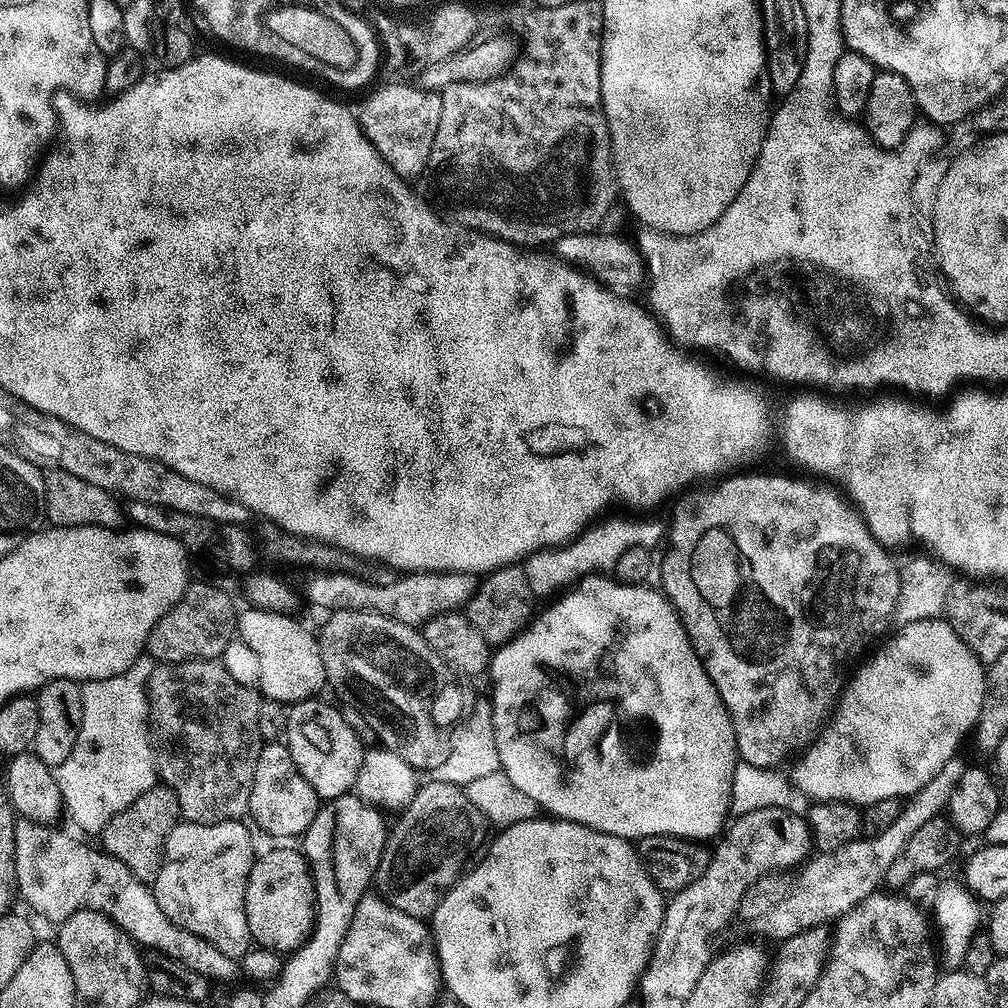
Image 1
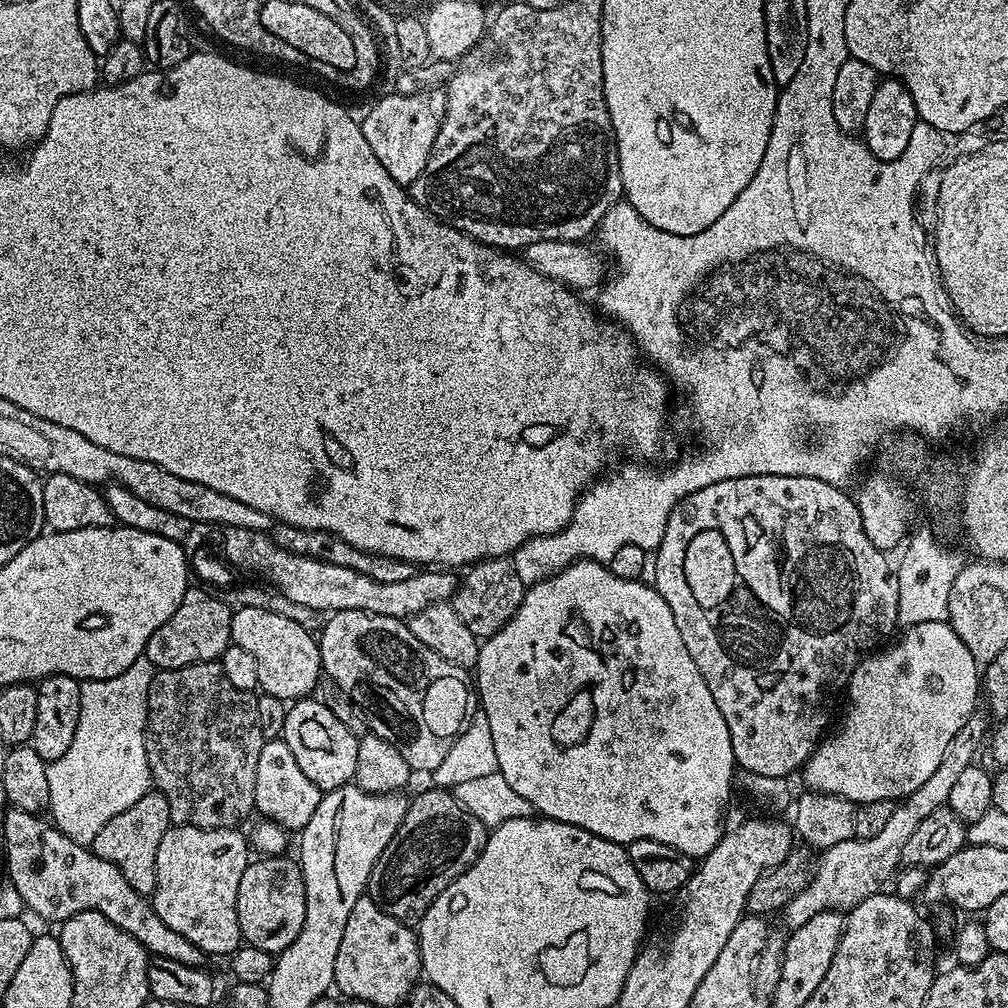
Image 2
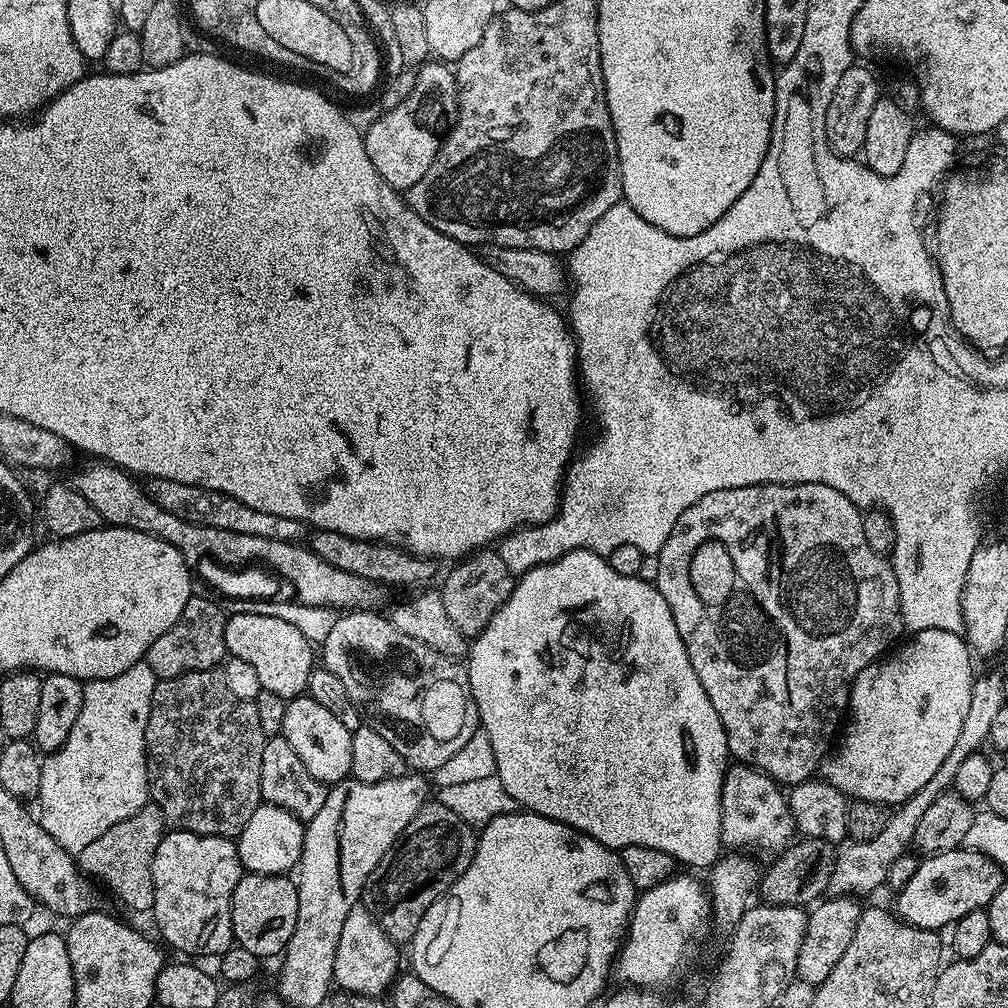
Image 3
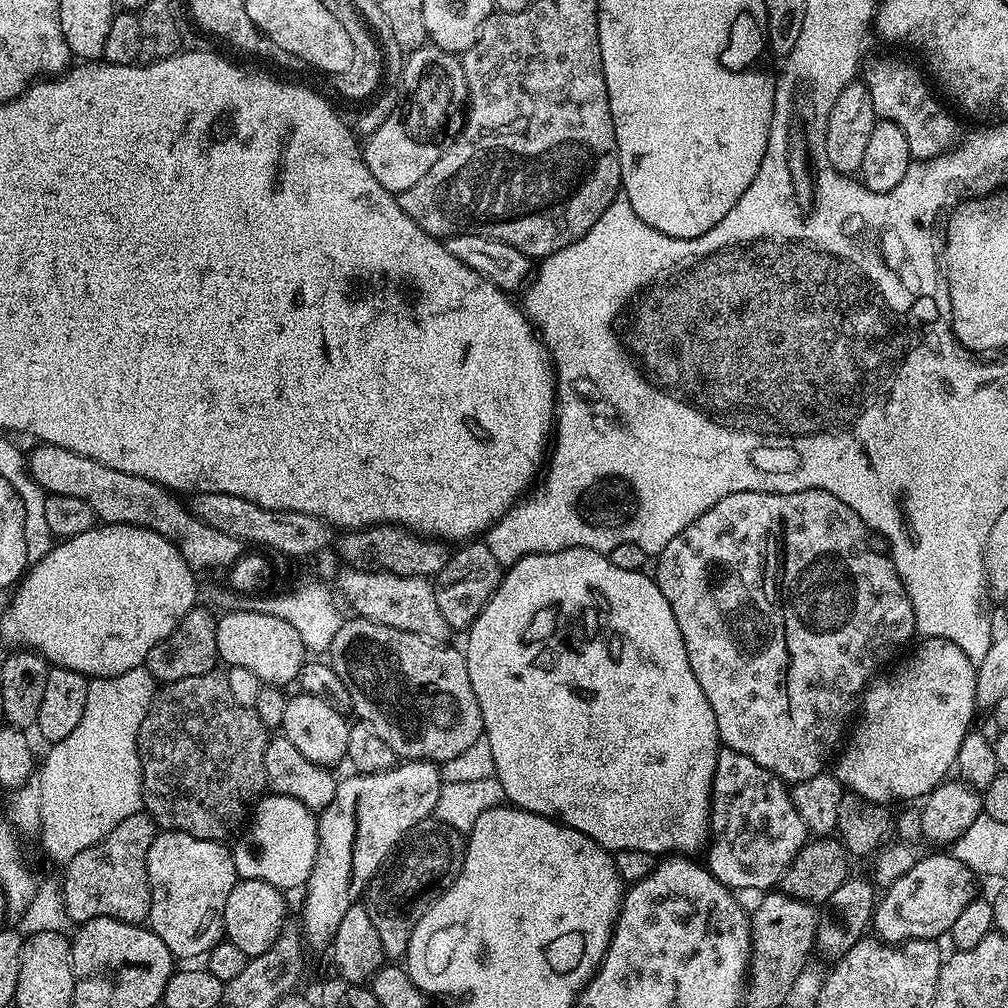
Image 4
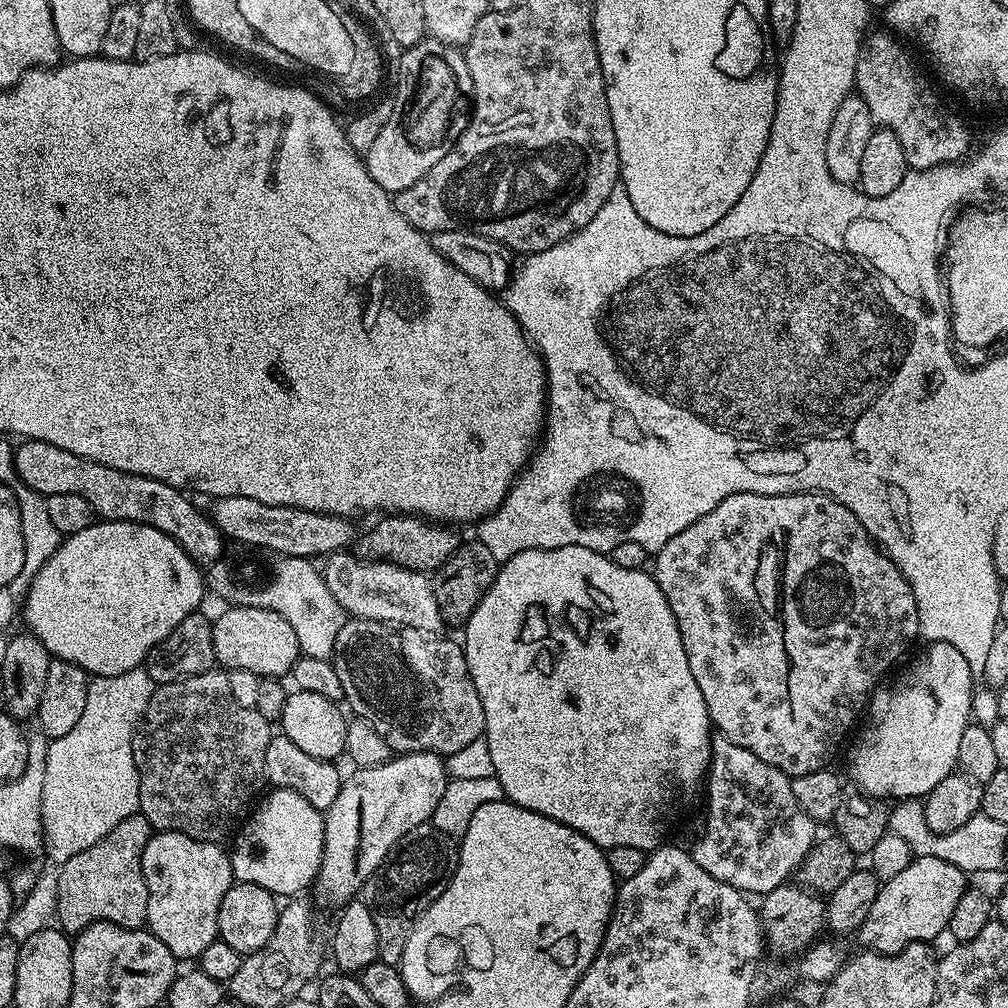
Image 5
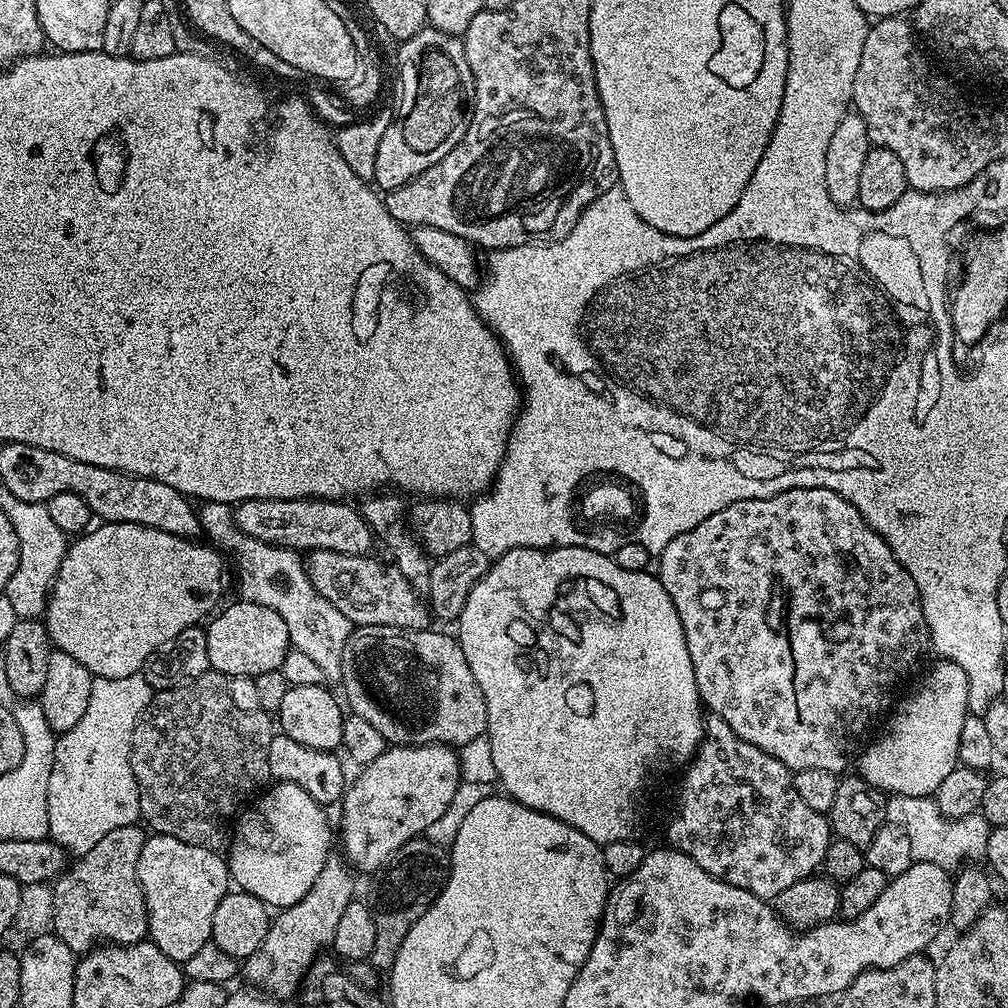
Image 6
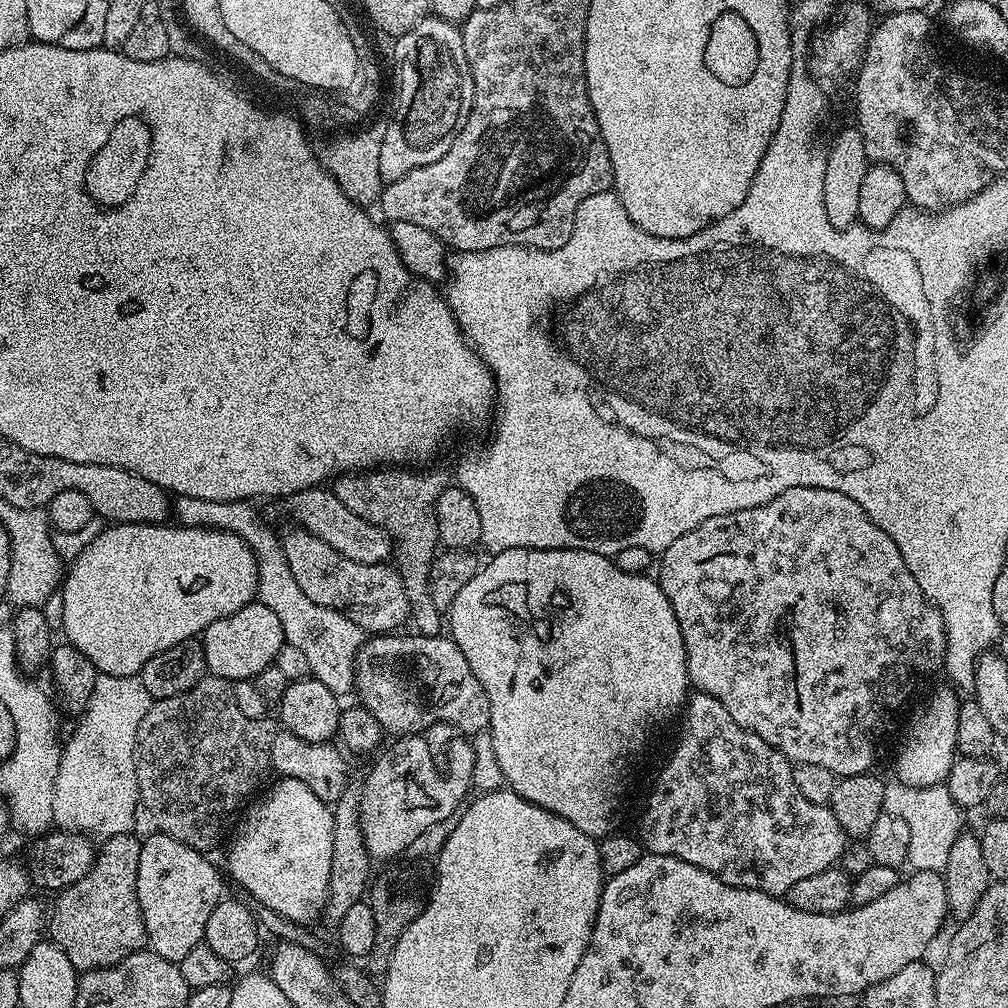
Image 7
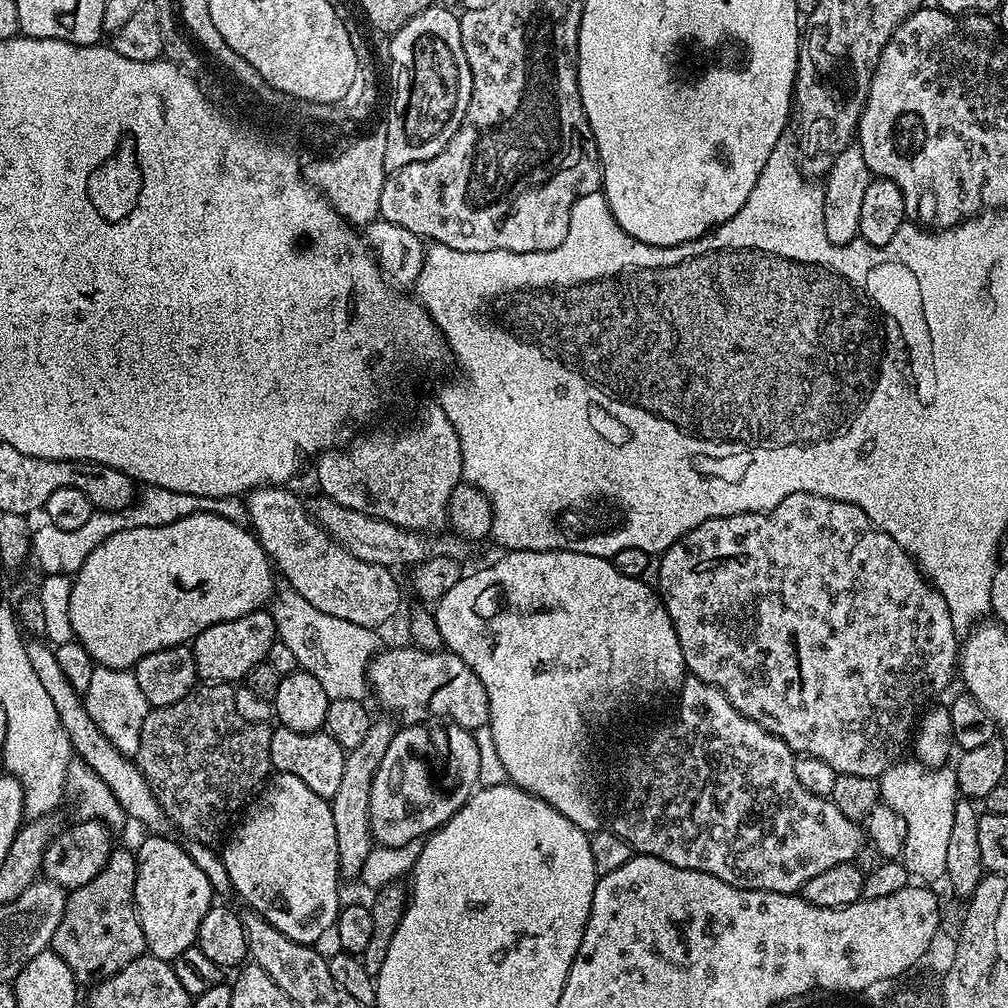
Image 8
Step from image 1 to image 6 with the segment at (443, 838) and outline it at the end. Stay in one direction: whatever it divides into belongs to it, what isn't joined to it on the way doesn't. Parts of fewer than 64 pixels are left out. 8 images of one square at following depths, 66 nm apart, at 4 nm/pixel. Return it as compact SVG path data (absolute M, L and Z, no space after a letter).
M427 838L406 842L390 857L384 867L371 877L372 900L370 907L374 918L374 950L370 957L377 970L391 970L394 958L406 938L406 934L426 914L426 910L438 898L448 880L450 856L445 845L435 844Z

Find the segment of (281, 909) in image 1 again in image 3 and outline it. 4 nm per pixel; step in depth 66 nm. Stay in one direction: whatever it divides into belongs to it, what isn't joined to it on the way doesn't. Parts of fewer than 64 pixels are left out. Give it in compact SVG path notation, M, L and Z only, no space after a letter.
M249 872L241 876L238 886L232 892L232 939L239 947L250 950L258 958L264 956L279 957L287 949L290 938L298 922L297 881L291 875L267 876Z

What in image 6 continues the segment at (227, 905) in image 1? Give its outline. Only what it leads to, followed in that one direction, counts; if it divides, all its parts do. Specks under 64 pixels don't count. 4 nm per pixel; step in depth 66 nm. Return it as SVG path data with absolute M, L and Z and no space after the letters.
M149 835L142 846L142 854L138 854L138 882L142 886L142 894L144 895L146 910L148 911L148 936L152 943L158 946L158 950L162 950L162 954L166 954L166 958L177 962L189 960L200 947L210 943L212 927L214 926L214 910L218 910L218 902L222 902L224 895L230 891L228 861L220 852L212 852L210 849L202 846L190 846L190 842L182 842L173 836Z

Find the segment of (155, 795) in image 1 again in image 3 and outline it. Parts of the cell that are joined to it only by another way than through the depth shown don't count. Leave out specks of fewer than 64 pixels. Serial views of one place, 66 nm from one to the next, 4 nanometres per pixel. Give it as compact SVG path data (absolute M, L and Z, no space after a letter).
M149 802L138 814L122 818L118 826L110 826L106 834L94 838L86 850L78 853L78 868L88 878L97 876L130 911L151 913L154 902L152 863L165 831L166 821L160 808Z

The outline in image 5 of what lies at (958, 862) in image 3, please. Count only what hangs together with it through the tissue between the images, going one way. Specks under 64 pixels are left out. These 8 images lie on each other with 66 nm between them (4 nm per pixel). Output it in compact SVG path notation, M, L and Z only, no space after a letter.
M920 857L911 860L894 878L881 883L878 898L866 914L858 939L865 949L895 956L911 944L935 941L935 936L944 936L950 918L958 907L958 898L969 887L965 871L942 858Z

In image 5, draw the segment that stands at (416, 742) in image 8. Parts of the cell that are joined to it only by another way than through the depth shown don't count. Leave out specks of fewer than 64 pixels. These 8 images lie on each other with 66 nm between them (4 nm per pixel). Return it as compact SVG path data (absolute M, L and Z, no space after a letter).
M410 752L407 754L393 755L391 760L387 760L382 766L374 766L373 768L356 768L353 776L345 775L343 777L340 789L338 790L338 798L334 798L334 806L330 806L324 813L324 853L322 854L322 862L320 863L320 873L316 875L314 881L315 891L320 891L320 896L328 904L336 904L335 906L343 906L353 899L363 889L365 882L368 881L377 868L388 856L388 851L401 840L407 832L413 832L415 828L427 825L432 819L434 810L438 806L438 800L442 798L442 792L446 790L449 782L449 773L445 761L437 756L435 752Z

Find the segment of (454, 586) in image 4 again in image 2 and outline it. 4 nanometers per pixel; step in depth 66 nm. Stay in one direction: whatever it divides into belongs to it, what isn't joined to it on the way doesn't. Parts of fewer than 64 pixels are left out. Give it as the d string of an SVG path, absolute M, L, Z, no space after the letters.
M497 558L495 560L481 560L469 567L462 583L457 587L456 595L450 603L453 610L466 622L470 634L478 638L493 636L522 606L526 586L522 578L518 578L518 570L514 570L511 559Z

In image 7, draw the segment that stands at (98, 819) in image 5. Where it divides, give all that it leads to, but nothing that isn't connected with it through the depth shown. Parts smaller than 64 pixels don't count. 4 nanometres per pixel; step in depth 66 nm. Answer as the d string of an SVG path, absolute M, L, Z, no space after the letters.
M97 675L94 682L94 694L90 694L90 702L84 708L80 725L76 728L76 733L72 737L63 741L60 750L60 761L58 762L58 778L54 778L54 818L53 825L57 829L65 832L81 832L83 836L89 838L97 838L101 841L110 839L118 834L126 834L135 829L136 824L136 808L138 812L138 793L136 790L136 735L138 734L138 726L142 722L142 718L146 718L146 710L150 710L152 705L152 695L146 690L146 686L142 686L139 675L135 676L105 676Z

